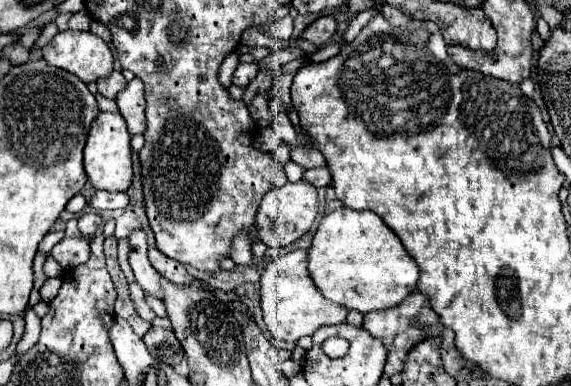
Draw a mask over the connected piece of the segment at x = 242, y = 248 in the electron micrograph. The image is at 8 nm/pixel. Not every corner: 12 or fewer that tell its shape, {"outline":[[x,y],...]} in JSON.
{"outline":[[238,235],[232,243],[230,259],[236,265],[252,261],[250,239]]}

